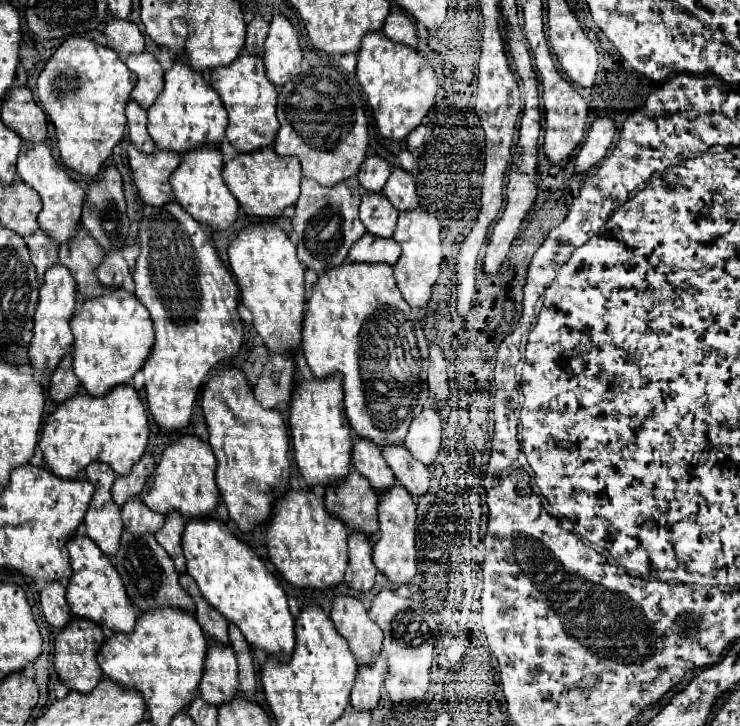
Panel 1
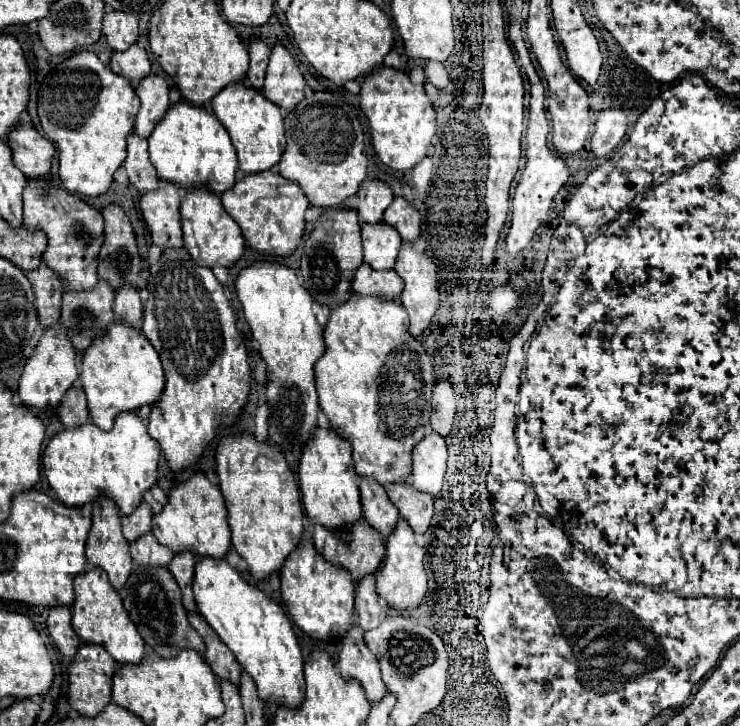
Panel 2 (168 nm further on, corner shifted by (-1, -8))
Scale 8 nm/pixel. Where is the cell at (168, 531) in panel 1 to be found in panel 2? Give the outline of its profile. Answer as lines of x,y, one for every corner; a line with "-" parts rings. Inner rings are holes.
175,553
171,563
167,565
169,571
173,573
175,581
181,587
183,593
183,605
189,611
195,611
195,599
193,599
193,591
191,591
191,581
193,581
193,567
195,567
195,557
193,553

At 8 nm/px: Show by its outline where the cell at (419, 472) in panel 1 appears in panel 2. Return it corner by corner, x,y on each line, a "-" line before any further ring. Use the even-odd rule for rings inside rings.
389,483
389,499
399,509
399,515
409,521
415,533
425,533
433,517
433,497
415,489
411,483

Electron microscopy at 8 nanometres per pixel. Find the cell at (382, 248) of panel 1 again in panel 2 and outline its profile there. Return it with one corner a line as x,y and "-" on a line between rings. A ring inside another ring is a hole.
363,263
355,275
353,275
353,291
363,295
379,295
385,299
399,297
403,289
403,279
397,275
395,269
377,271
369,267
369,263

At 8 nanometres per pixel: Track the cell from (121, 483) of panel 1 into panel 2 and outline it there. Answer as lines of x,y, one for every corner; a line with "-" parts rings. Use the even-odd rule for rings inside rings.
143,499
141,505
131,515
121,515
121,527
127,541
137,539
139,535
151,531
151,515
153,509
149,505
149,499

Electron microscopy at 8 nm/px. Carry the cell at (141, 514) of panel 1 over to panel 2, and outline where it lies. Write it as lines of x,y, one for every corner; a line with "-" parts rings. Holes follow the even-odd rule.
153,533
137,537
133,543
129,543
129,547
133,561
139,565
167,565
169,559
173,559
173,551
157,543
157,539
153,539

